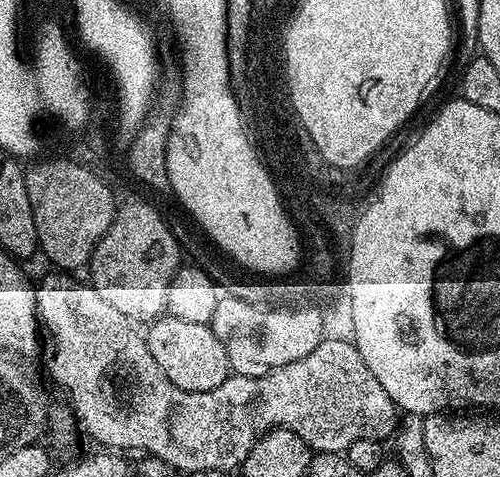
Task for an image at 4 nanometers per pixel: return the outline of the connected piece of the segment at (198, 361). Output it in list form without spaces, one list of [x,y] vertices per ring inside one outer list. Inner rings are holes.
[[[162,316],[148,327],[145,343],[151,348],[151,356],[155,356],[155,364],[163,368],[163,376],[167,376],[175,388],[211,392],[211,388],[219,388],[231,373],[227,352],[223,344],[219,344],[219,336],[215,336],[212,325],[191,324],[191,320]]]

